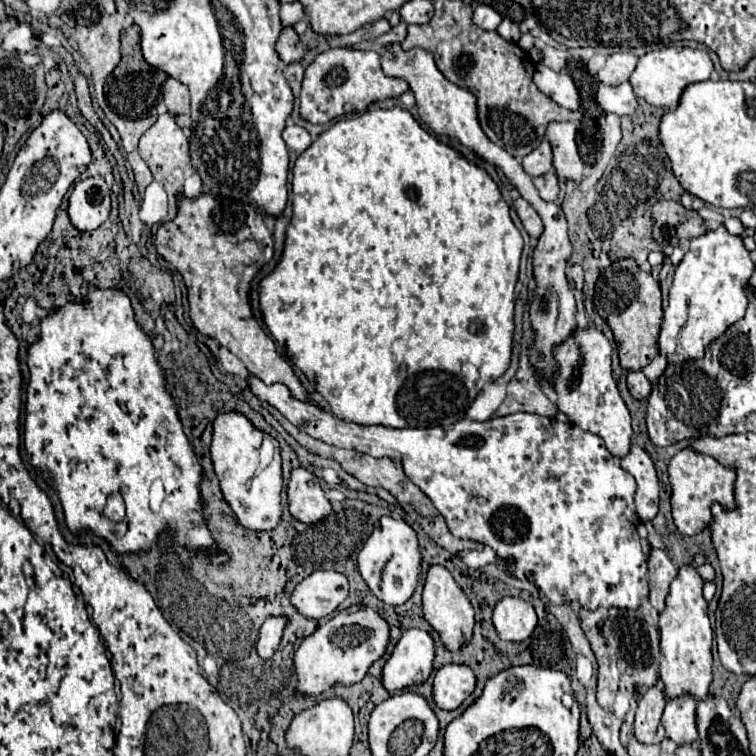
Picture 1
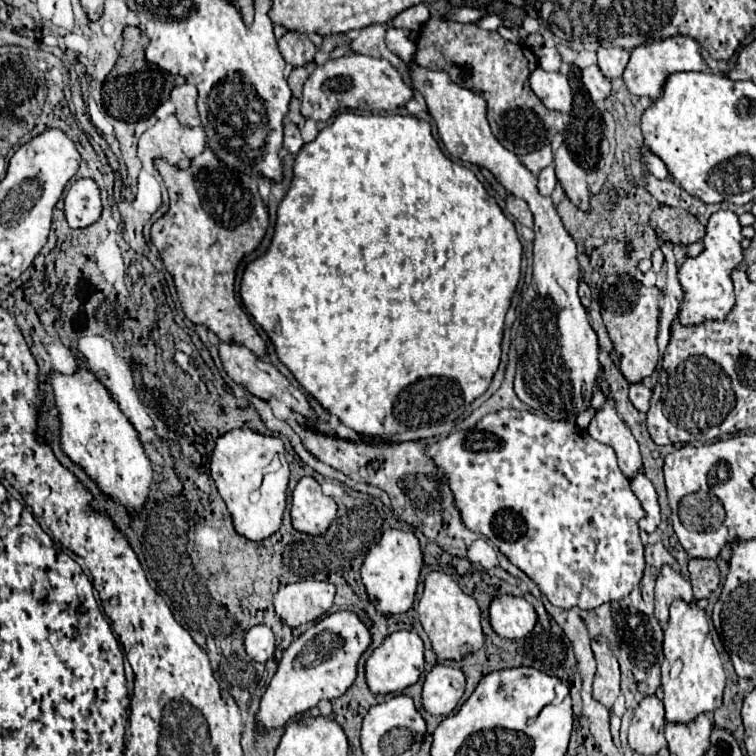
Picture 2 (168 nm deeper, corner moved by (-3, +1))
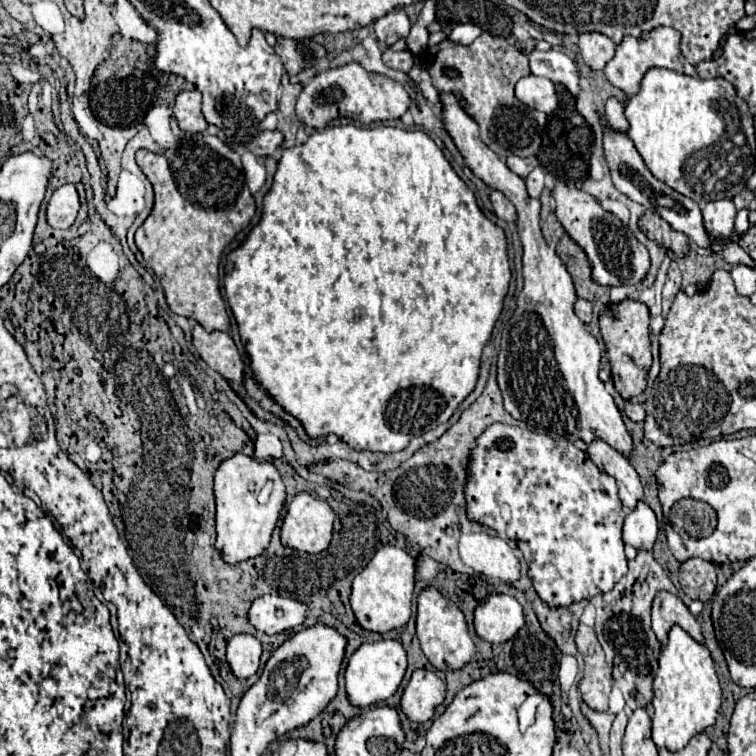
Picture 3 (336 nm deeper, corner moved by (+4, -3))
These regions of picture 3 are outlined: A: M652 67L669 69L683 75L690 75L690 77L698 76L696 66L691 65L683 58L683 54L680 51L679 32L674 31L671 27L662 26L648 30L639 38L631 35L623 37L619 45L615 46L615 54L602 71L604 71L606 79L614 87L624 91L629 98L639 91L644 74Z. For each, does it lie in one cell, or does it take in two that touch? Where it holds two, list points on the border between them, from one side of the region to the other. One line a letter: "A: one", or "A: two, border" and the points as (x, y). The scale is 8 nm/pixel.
A: one

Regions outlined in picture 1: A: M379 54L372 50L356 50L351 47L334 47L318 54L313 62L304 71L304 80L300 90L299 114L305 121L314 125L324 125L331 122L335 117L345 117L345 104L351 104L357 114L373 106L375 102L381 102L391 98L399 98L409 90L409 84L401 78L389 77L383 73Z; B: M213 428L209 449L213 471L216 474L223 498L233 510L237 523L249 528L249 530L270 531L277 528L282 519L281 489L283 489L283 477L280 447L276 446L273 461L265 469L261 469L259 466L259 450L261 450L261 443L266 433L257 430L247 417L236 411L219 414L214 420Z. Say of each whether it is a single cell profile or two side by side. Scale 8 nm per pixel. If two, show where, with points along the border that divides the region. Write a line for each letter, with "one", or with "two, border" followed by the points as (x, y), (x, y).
A: one
B: one

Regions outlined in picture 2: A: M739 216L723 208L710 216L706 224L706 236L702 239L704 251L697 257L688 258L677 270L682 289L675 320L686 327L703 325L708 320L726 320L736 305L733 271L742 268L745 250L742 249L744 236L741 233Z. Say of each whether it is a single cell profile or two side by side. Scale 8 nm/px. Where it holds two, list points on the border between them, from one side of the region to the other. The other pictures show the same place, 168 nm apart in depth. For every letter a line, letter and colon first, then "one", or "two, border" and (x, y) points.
A: one

